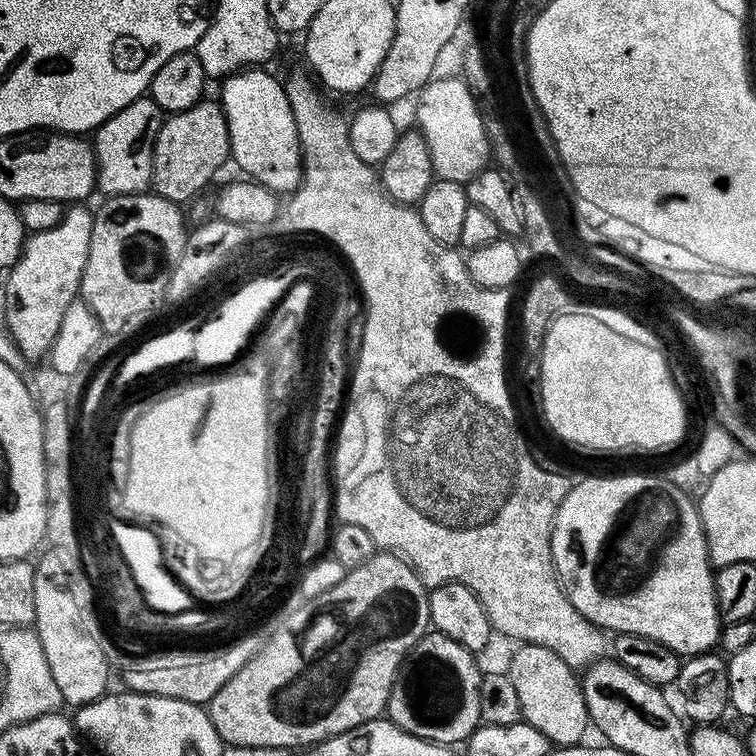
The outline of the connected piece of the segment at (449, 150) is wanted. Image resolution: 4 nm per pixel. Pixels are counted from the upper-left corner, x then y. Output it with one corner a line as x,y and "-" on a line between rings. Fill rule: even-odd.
460,78
429,81
420,98
417,127
431,150
433,171
439,179
467,183
487,167
492,154
477,101

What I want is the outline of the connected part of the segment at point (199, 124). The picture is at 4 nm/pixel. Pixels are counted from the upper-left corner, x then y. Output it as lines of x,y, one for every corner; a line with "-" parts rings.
202,98
194,106
190,106
190,110
182,110
181,112
173,112
165,119
163,126
160,128
160,133
156,139
154,146
154,158
152,159
152,183
151,187
154,189
156,195
172,200
175,204
183,205
184,200
188,200
191,196
196,196
212,179
216,176
216,171
223,166
224,163
229,163
230,153
232,151
232,143
230,142
230,130
228,129
228,119
224,116
223,107
215,99
208,100
209,98

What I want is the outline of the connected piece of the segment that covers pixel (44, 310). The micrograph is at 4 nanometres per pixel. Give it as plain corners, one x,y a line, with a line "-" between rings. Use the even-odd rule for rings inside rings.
76,202
65,211
58,226
50,226
50,230
33,232
25,239
24,250
13,268
7,269
8,281
4,284
4,324
16,343
16,348
28,360
43,361
52,348
54,338
58,334
58,326
62,326
62,318
66,318
66,310
78,299
82,270
86,270
86,258
90,254
90,234
92,233
93,209
83,203

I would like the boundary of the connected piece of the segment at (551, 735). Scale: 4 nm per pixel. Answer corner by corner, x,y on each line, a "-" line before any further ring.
521,643
517,648
506,671
522,705
523,723
546,734
549,745
571,748
581,743
590,732
581,677
546,646

